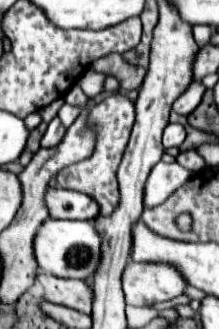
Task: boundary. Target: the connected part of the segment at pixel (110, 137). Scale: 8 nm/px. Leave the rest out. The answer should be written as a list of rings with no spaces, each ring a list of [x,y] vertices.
[[[122,92],[112,94],[90,110],[90,120],[96,124],[96,130],[98,130],[94,154],[82,162],[72,164],[72,166],[64,168],[62,172],[58,172],[56,180],[58,180],[60,188],[68,188],[68,190],[76,190],[76,192],[84,192],[84,194],[92,196],[94,200],[98,200],[102,210],[106,210],[106,214],[110,214],[110,210],[114,210],[114,206],[118,204],[116,170],[118,170],[118,162],[122,160],[122,154],[126,150],[126,142],[130,138],[130,130],[134,124],[134,104]]]

